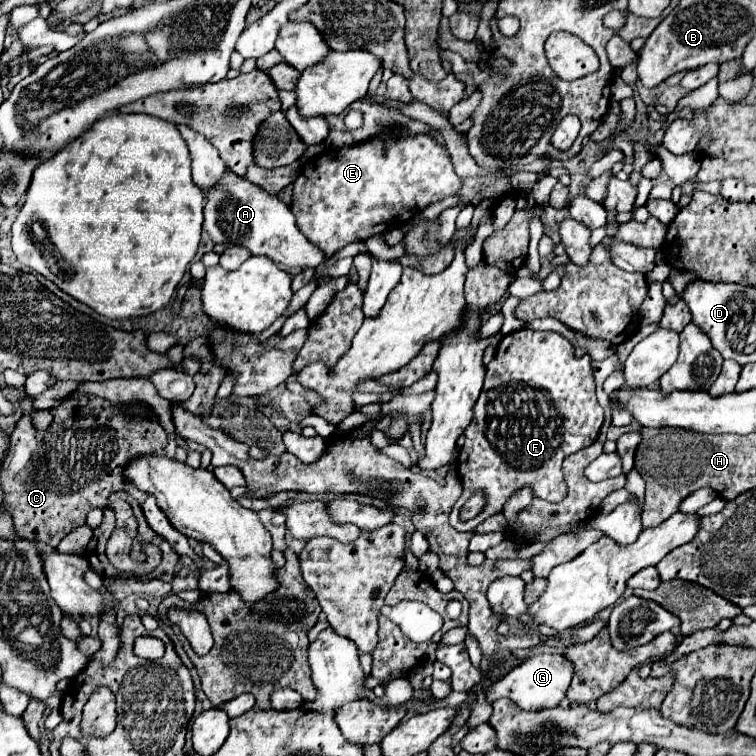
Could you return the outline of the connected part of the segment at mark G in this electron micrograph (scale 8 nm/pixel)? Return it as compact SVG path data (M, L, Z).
M541 653L525 659L521 665L513 667L503 679L493 681L491 677L485 677L481 681L487 703L493 703L501 697L507 697L515 701L525 711L537 711L537 709L553 709L559 707L561 699L567 695L567 689L573 681L573 663L563 653Z

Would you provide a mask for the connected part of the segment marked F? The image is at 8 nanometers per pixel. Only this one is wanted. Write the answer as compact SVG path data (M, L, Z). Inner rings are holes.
M527 327L505 335L501 345L497 347L495 359L487 365L483 391L473 407L473 419L465 429L465 445L461 451L467 455L467 463L459 463L463 495L451 511L453 527L457 531L474 531L479 523L502 512L503 503L509 499L509 495L523 485L529 485L535 497L545 497L547 501L561 501L561 497L565 497L565 481L561 473L563 457L591 445L597 439L603 423L603 409L597 403L595 389L597 385L591 357L587 353L577 357L575 347L563 335L553 331L533 331ZM477 491L485 493L487 505L475 518L462 522L459 520L459 510Z

